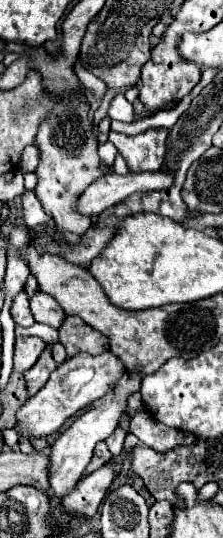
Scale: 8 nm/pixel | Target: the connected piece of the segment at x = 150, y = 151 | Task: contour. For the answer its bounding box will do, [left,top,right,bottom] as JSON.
[109,129,169,173]

